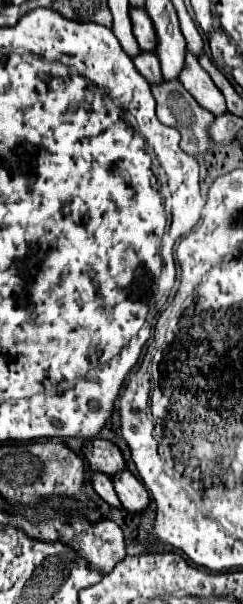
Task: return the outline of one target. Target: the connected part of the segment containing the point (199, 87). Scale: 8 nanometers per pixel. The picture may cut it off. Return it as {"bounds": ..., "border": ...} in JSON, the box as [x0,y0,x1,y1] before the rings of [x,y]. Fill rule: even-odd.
{"bounds":[178,50,226,116],"border":[[[186,50],[186,66],[182,68],[182,74],[178,76],[178,80],[196,98],[200,106],[204,106],[216,116],[226,112],[226,102],[222,98],[222,92],[214,86],[212,78],[202,70],[202,66],[198,64],[196,56],[190,50]]]}

